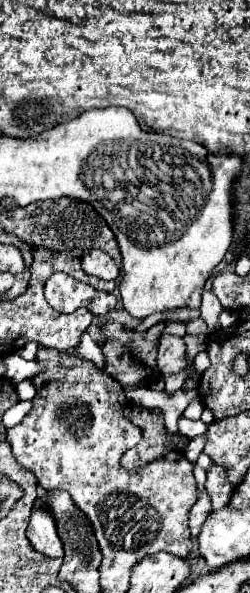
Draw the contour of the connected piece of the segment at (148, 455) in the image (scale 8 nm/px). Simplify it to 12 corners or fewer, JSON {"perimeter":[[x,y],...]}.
{"perimeter":[[129,405],[127,419],[143,439],[121,457],[135,473],[175,449],[159,409]]}

